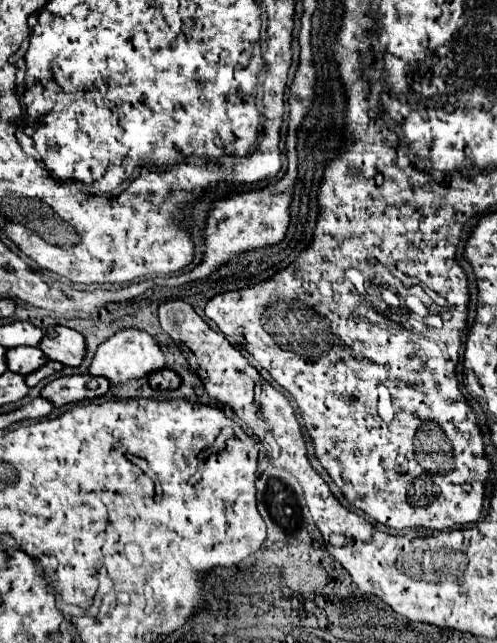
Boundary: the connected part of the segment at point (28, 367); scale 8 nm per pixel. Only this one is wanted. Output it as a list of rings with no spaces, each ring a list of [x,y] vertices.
[[[11,347],[7,349],[7,367],[13,373],[29,375],[37,371],[47,361],[39,347]]]

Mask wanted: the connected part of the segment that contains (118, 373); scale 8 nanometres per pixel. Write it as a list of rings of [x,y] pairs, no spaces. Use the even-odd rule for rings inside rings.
[[[129,327],[129,329],[121,329],[117,331],[113,337],[109,337],[105,343],[99,345],[91,367],[89,367],[89,375],[101,375],[107,377],[111,385],[129,381],[129,379],[139,379],[139,377],[147,377],[149,371],[157,371],[165,367],[165,355],[161,351],[161,347],[157,345],[157,341],[141,329]]]

